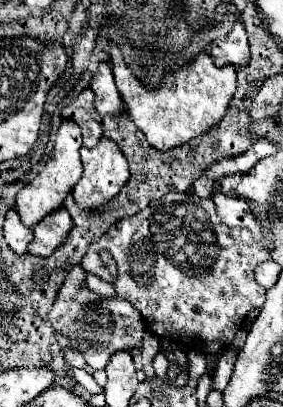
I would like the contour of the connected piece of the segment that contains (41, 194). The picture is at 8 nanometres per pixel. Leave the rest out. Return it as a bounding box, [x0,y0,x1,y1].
[16,119,82,227]

